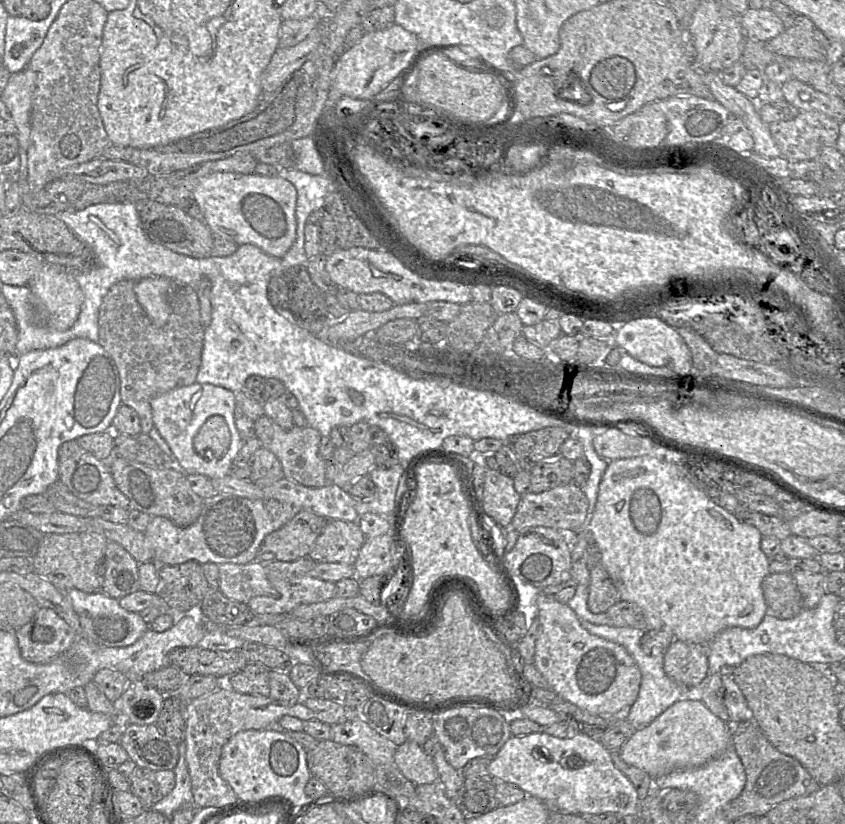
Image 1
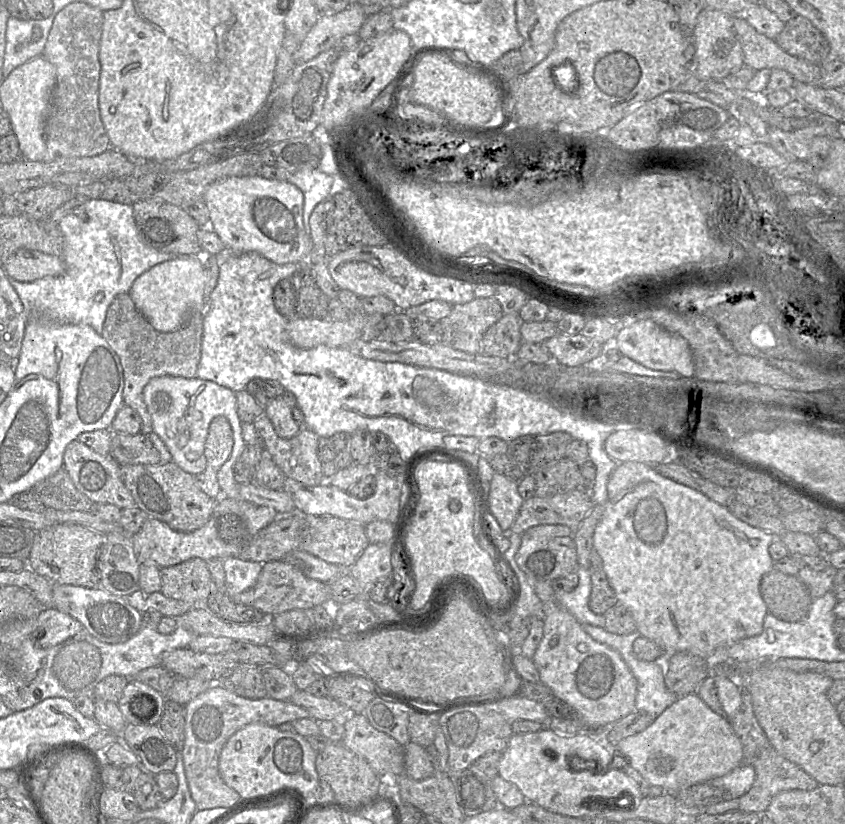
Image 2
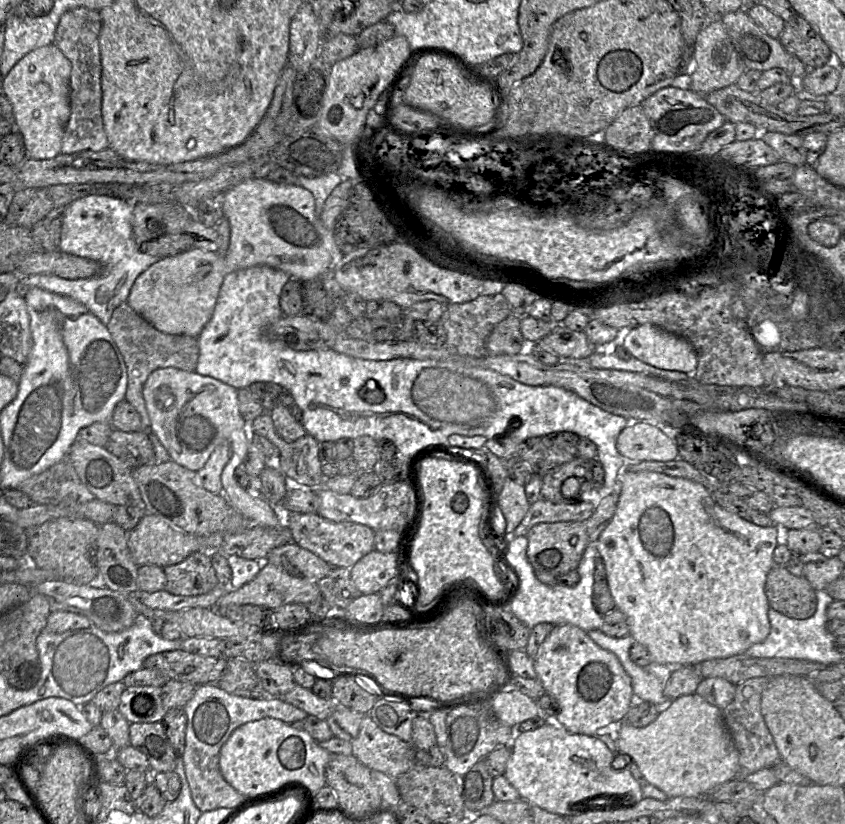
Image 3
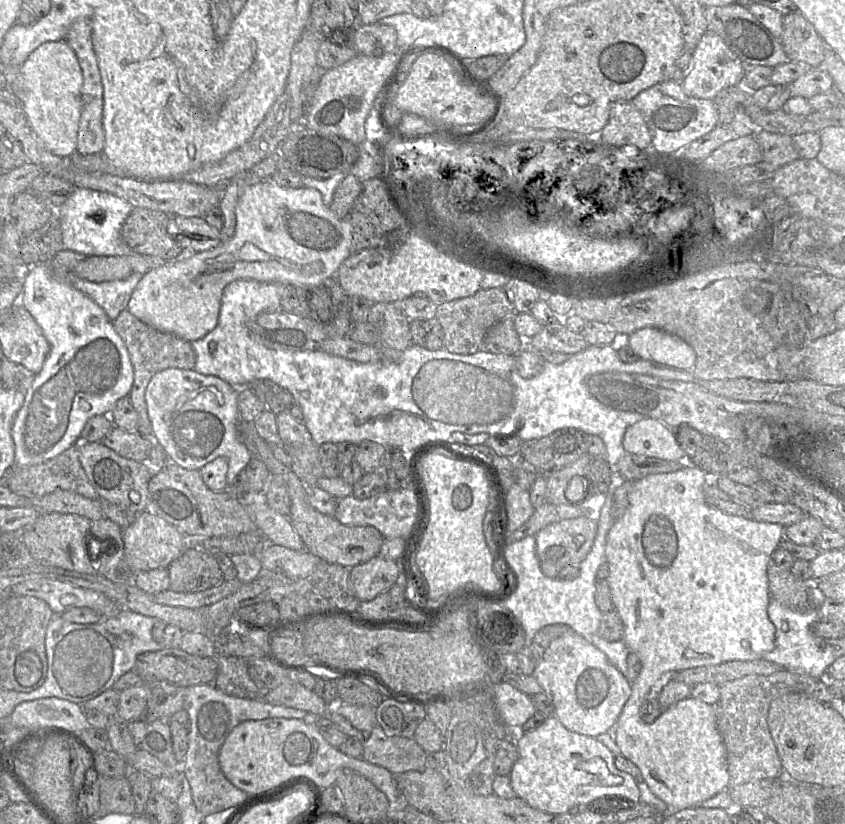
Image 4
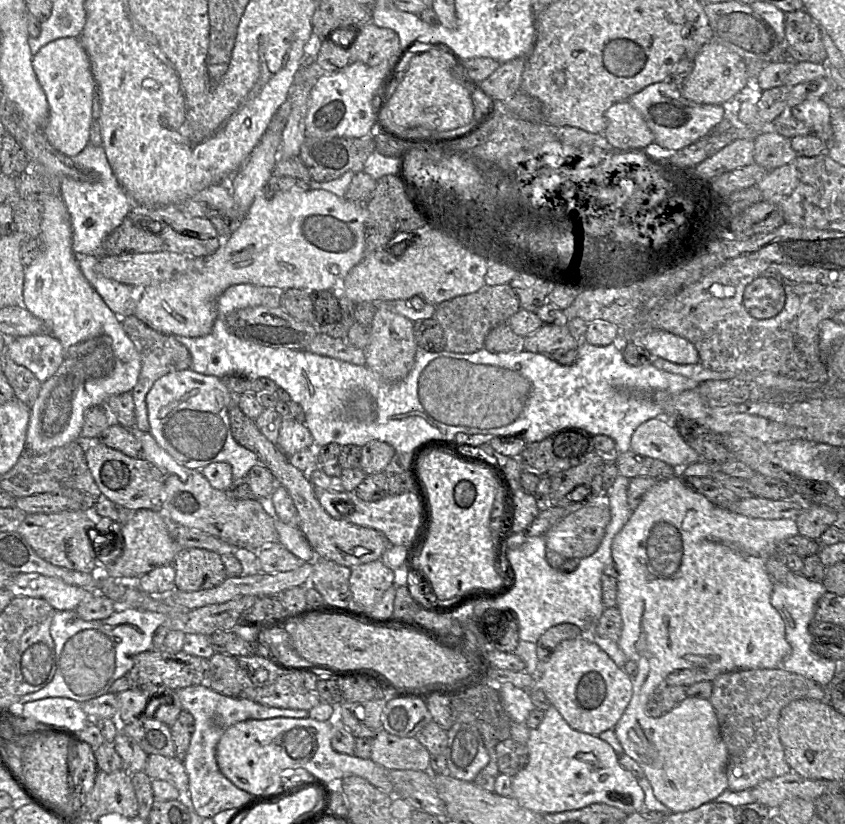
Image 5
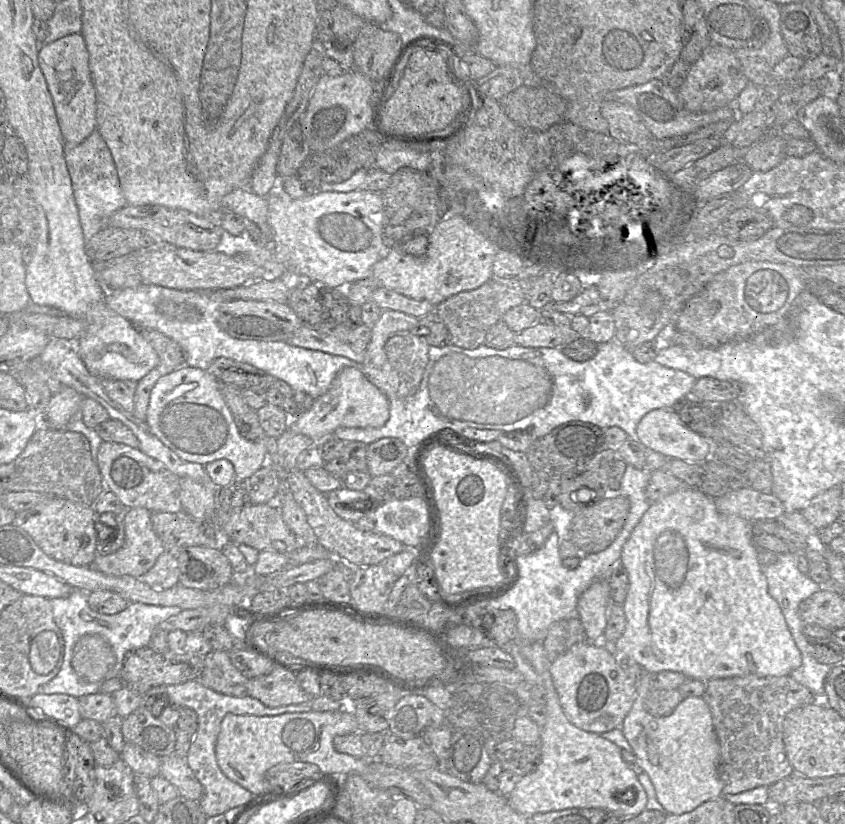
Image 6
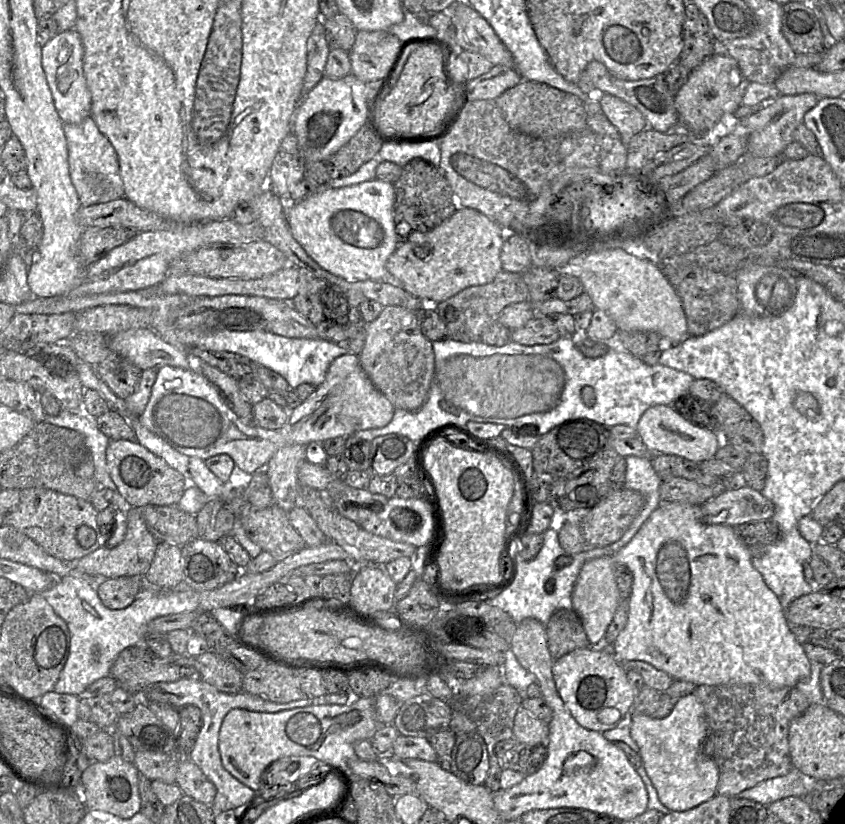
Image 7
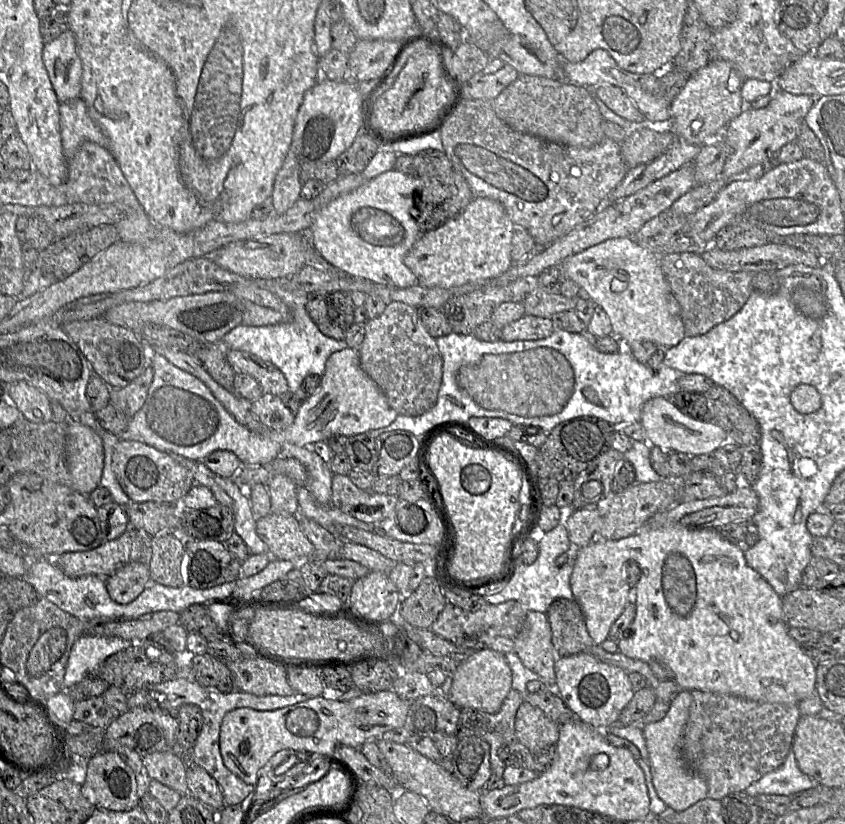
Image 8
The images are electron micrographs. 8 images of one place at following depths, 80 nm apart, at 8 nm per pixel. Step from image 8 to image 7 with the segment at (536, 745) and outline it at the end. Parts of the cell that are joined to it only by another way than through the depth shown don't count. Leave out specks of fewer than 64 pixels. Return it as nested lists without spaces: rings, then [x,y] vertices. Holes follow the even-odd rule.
[[[520,708],[514,718],[513,738],[528,746],[545,745],[549,735],[548,724]]]

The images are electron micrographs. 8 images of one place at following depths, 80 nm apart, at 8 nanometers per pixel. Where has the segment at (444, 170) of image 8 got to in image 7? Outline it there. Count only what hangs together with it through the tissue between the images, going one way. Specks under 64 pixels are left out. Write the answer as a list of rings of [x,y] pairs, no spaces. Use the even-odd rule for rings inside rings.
[[[419,158],[411,160],[403,167],[401,176],[393,185],[395,189],[394,221],[399,236],[398,246],[409,233],[409,227],[414,227],[414,230],[431,230],[461,207],[440,169]]]

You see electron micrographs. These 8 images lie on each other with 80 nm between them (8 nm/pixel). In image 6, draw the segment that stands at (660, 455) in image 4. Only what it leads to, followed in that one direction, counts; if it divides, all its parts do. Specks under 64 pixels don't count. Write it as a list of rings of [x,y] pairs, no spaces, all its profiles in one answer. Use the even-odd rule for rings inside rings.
[[[673,408],[654,409],[645,414],[636,427],[636,438],[666,458],[677,458],[689,463],[704,463],[711,457],[713,446],[717,445],[687,428]]]

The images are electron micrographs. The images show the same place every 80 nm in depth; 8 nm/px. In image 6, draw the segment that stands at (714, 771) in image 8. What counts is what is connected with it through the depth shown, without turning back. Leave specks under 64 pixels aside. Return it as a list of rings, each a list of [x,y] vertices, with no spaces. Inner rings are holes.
[[[750,674],[706,682],[703,700],[708,704],[720,745],[719,775],[723,781],[722,795],[737,794],[759,786],[769,786],[793,773],[783,743],[783,720],[792,710],[821,702],[791,675],[758,676]]]

